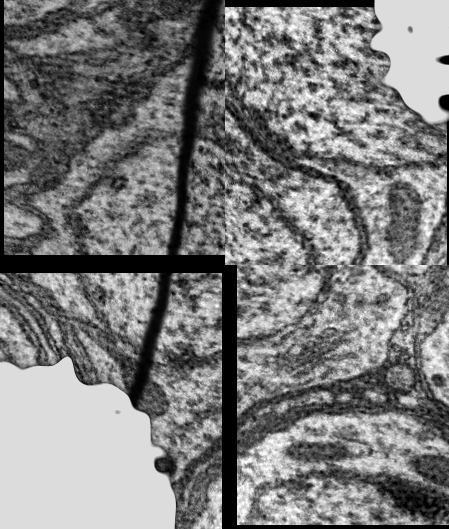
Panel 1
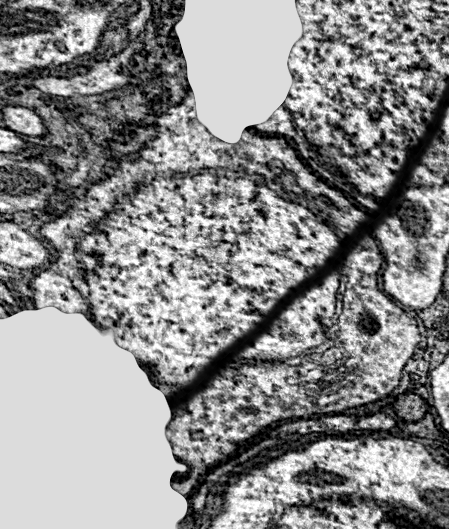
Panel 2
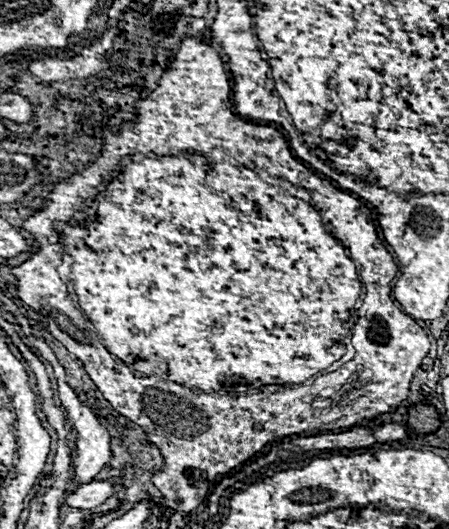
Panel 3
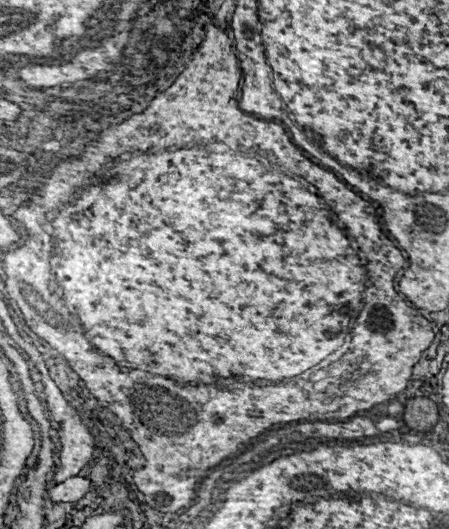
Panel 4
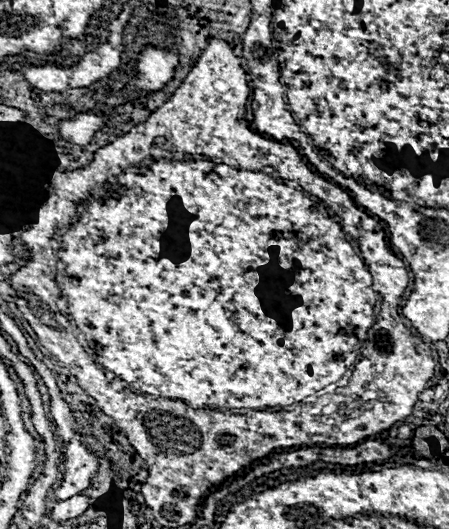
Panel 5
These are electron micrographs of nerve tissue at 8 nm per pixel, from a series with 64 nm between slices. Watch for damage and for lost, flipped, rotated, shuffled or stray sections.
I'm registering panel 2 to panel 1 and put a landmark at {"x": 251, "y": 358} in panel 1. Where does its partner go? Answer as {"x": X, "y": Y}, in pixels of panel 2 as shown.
{"x": 273, "y": 379}

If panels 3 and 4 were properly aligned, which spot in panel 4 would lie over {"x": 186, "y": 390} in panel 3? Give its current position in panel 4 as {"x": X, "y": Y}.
{"x": 175, "y": 383}

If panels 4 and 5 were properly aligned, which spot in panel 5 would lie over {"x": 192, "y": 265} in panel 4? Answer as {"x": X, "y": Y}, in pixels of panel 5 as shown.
{"x": 209, "y": 286}

